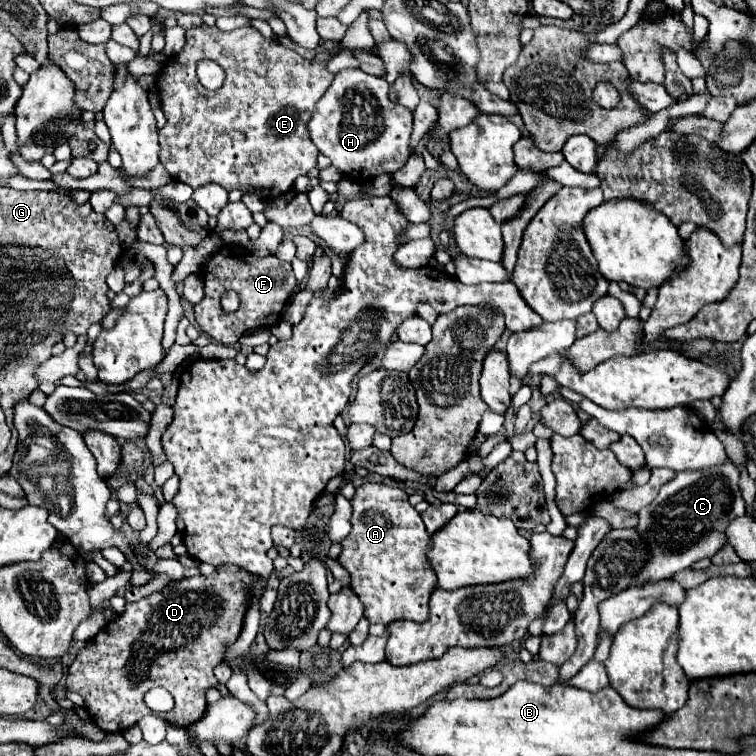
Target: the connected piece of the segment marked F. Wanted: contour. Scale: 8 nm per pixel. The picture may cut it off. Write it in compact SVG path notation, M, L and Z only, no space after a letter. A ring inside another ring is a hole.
M222 245L204 265L202 279L204 279L204 299L198 305L194 305L194 315L202 331L222 345L234 345L240 339L240 335L244 335L250 329L276 325L286 301L292 295L292 289L296 287L290 263L280 261L276 255L256 257L248 253L248 249L238 245ZM230 289L238 291L240 309L232 315L226 315L222 313L218 299L222 297L222 291Z

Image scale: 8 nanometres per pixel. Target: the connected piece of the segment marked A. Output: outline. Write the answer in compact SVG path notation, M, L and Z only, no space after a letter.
M364 483L356 487L350 503L352 529L342 541L338 561L350 573L350 587L364 603L364 617L382 625L394 619L426 621L428 597L436 587L436 575L424 557L430 549L430 535L418 511L408 503L406 491L402 487Z

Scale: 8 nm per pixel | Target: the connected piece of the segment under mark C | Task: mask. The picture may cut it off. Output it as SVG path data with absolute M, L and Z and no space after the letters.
M728 461L722 467L710 467L710 471L680 471L672 481L662 485L658 497L638 513L640 523L636 529L650 545L650 559L640 575L634 577L632 585L670 579L692 563L712 557L724 545L724 529L728 523L746 515L738 475L738 467Z

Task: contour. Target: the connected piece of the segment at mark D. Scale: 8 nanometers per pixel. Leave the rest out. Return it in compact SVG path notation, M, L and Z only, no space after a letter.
M226 565L218 567L210 577L198 575L180 579L158 593L152 593L136 603L128 603L124 615L118 615L106 623L104 629L92 641L88 641L84 649L80 649L68 669L70 673L66 677L66 687L84 697L92 721L106 733L122 733L136 725L144 715L150 715L152 709L146 707L144 695L152 687L166 687L176 701L176 707L170 713L160 713L160 717L170 725L190 727L206 711L206 691L218 685L212 671L222 663L224 645L232 645L242 631L252 581L254 577L250 573Z

